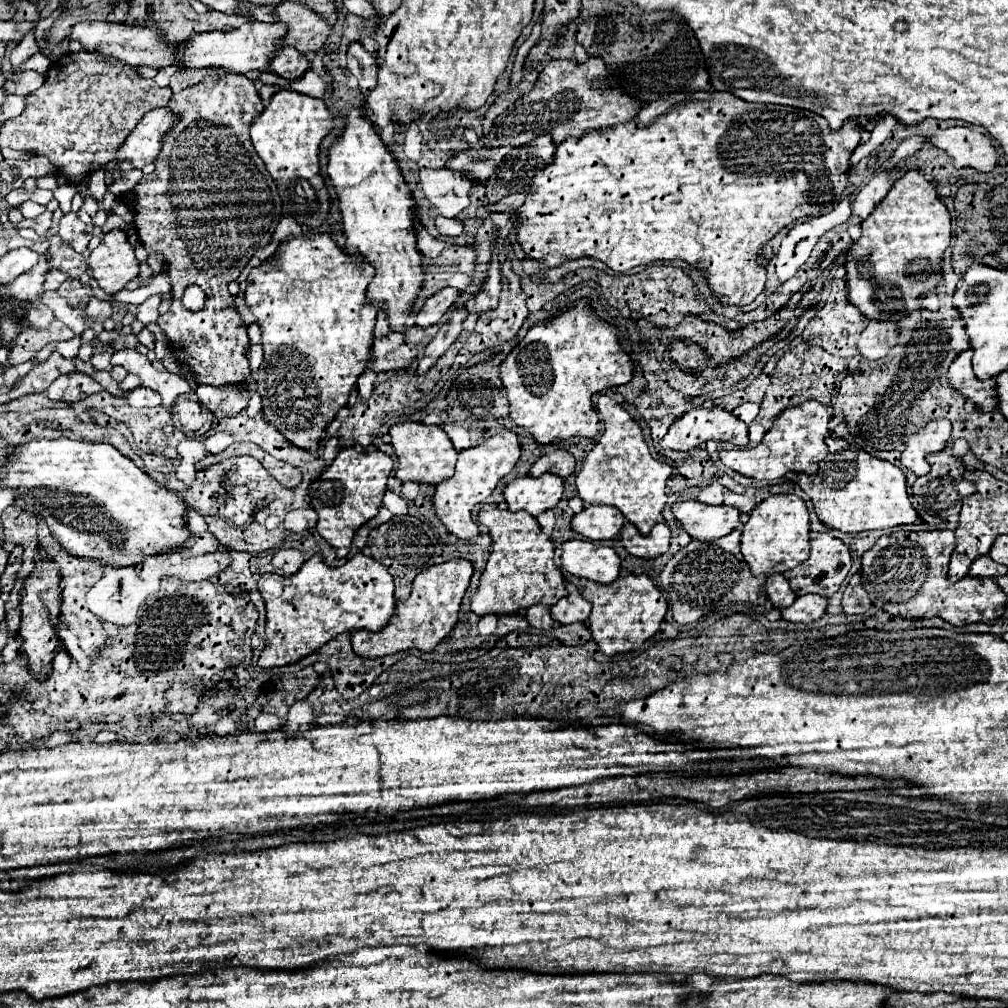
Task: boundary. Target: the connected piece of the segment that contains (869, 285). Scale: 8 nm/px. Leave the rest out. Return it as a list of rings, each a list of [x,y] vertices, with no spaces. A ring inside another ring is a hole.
[[[907,171],[875,211],[861,223],[863,235],[851,245],[845,255],[849,303],[853,303],[865,317],[881,321],[899,321],[919,309],[921,295],[933,291],[941,279],[941,257],[951,239],[951,217],[947,207],[937,197],[935,187],[919,171]]]

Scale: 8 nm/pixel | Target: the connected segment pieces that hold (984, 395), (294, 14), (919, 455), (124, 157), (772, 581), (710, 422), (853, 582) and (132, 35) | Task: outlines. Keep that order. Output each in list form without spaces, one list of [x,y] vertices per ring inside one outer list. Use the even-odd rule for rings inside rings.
[[[967,349],[955,357],[947,373],[949,383],[957,391],[961,391],[967,399],[971,399],[981,411],[993,411],[997,409],[995,379],[983,379],[983,381],[977,379],[977,375],[973,375],[971,357],[973,357],[973,349]]]
[[[279,1],[275,5],[275,23],[287,25],[287,35],[283,35],[283,45],[295,47],[297,51],[319,51],[329,35],[329,23],[325,23],[317,13],[303,7],[301,3]]]
[[[947,419],[929,421],[923,429],[909,437],[905,451],[901,453],[901,463],[915,475],[925,475],[929,471],[927,455],[945,449],[951,437],[951,423]]]
[[[169,107],[153,109],[149,111],[137,127],[127,135],[125,143],[117,149],[115,155],[115,167],[107,167],[107,173],[117,181],[123,177],[123,161],[131,161],[135,169],[143,169],[147,163],[151,163],[161,149],[161,135],[169,131],[175,123],[175,115]]]
[[[781,573],[767,575],[767,583],[765,583],[765,587],[767,587],[767,597],[769,597],[769,601],[773,603],[773,607],[783,609],[783,607],[793,605],[793,601],[795,601],[795,593],[791,591],[789,581],[787,581]]]
[[[695,407],[687,413],[683,413],[669,429],[669,433],[661,439],[661,447],[663,449],[673,449],[673,451],[689,451],[705,441],[729,441],[729,443],[735,443],[739,447],[745,447],[749,443],[749,433],[747,433],[747,425],[737,419],[733,413],[725,411],[723,407]]]
[[[855,573],[843,593],[843,611],[845,613],[867,613],[871,607],[871,601],[867,597],[867,591],[861,585],[861,575]]]
[[[83,21],[71,27],[69,39],[75,39],[83,45],[87,51],[99,51],[103,55],[115,57],[121,63],[127,63],[131,67],[139,65],[151,65],[151,67],[167,67],[175,61],[173,49],[169,49],[169,43],[161,37],[161,31],[141,27],[141,25],[127,25],[127,23],[109,23],[109,21]]]

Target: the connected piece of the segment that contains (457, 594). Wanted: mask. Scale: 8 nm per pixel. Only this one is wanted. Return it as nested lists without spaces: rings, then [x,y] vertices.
[[[451,559],[439,565],[433,565],[421,571],[413,579],[413,591],[405,603],[397,603],[389,625],[377,633],[369,633],[365,629],[353,633],[353,651],[365,659],[379,659],[397,651],[419,649],[433,651],[435,645],[449,635],[449,631],[457,623],[457,613],[461,599],[469,587],[469,579],[473,575],[473,565],[467,559]]]

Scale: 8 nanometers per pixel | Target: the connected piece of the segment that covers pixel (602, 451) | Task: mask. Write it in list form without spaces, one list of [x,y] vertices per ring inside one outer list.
[[[599,393],[597,411],[605,431],[595,447],[587,453],[577,473],[577,495],[587,505],[617,507],[625,515],[625,519],[641,531],[641,535],[649,535],[651,527],[661,519],[661,511],[667,503],[665,481],[671,477],[671,467],[651,457],[641,427],[615,399]]]

